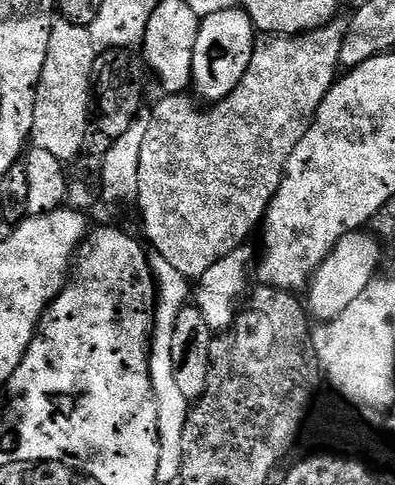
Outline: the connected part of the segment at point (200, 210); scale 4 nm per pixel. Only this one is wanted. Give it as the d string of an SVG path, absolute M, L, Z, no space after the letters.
M336 18L324 28L304 32L302 36L264 35L262 38L256 39L253 58L249 62L249 70L245 70L245 74L233 90L233 94L229 94L214 106L207 106L207 109L198 108L190 100L190 95L187 94L164 95L163 101L156 108L150 109L149 130L145 134L145 143L141 145L141 174L137 174L137 190L139 191L137 207L143 211L143 226L147 230L148 237L146 236L146 239L149 244L149 239L151 239L152 245L150 244L150 247L152 249L155 247L154 251L163 256L165 262L169 262L169 266L173 266L173 270L177 270L180 276L184 278L203 276L205 270L209 270L209 266L213 266L215 262L221 262L234 248L244 247L250 241L247 239L250 238L251 231L254 228L256 231L262 225L263 218L267 214L267 207L271 205L271 199L277 194L277 190L287 174L287 163L297 146L297 142L301 142L301 138L305 138L325 94L329 94L329 90L340 75L341 42L345 42L346 33L347 20Z

